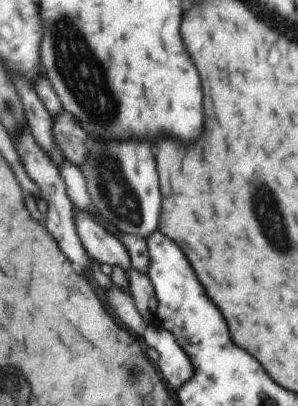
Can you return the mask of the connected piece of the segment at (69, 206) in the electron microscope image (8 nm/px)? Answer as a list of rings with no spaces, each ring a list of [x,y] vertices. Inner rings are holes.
[[[30,128],[24,130],[26,134],[16,142],[16,146],[20,148],[18,152],[22,152],[22,162],[26,166],[26,172],[30,178],[34,178],[34,182],[38,182],[40,190],[42,190],[42,196],[48,200],[48,206],[50,206],[50,214],[46,218],[46,226],[48,230],[54,234],[54,238],[58,238],[58,244],[62,246],[62,250],[66,250],[66,256],[74,262],[74,264],[80,264],[84,268],[84,272],[90,272],[92,270],[92,258],[88,256],[86,247],[78,234],[76,228],[75,219],[72,218],[72,210],[74,210],[74,203],[70,196],[68,196],[67,184],[62,174],[60,174],[59,166],[40,148],[40,144],[36,142],[34,134]],[[73,203],[73,204],[72,204]]]

